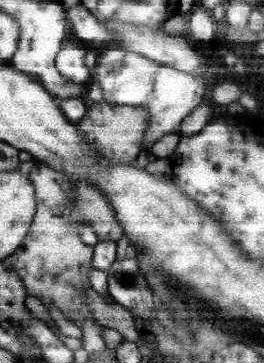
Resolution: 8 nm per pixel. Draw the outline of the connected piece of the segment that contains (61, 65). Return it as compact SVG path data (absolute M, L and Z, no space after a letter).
M72 38L58 55L58 69L70 80L89 85L95 79L92 69L86 63L88 43Z

